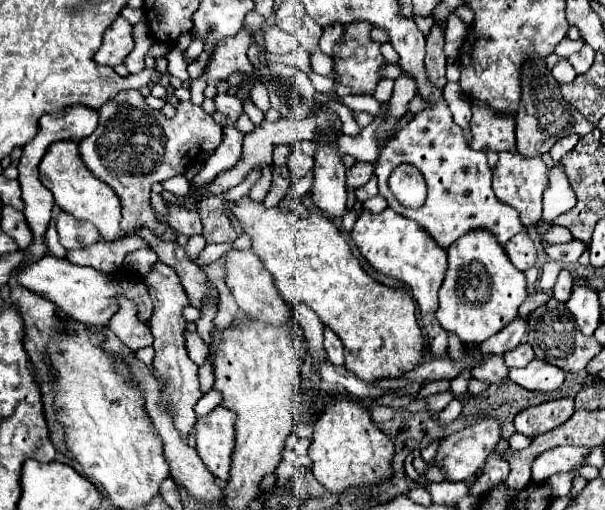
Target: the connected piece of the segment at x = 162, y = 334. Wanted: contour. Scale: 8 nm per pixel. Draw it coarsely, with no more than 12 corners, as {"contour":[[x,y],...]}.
{"contour":[[163,262],[145,276],[153,304],[153,366],[169,378],[177,430],[187,438],[201,398],[183,340],[189,298]]}

